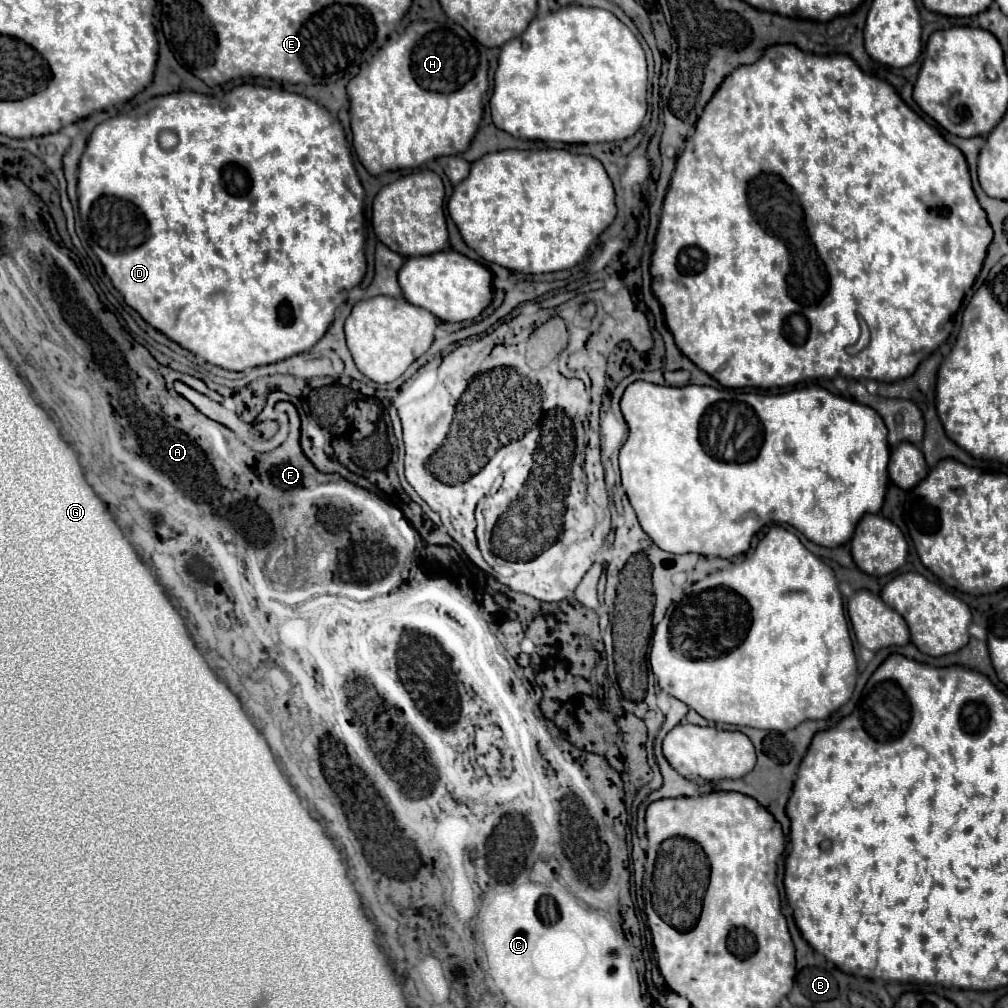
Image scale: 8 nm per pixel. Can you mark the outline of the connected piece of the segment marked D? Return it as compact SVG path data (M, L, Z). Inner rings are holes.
M251 83L233 87L220 99L195 91L179 91L153 97L147 103L125 112L125 115L111 117L97 125L79 163L79 213L83 229L89 235L91 249L101 259L105 273L121 291L125 303L133 307L151 327L165 333L169 339L173 339L193 355L199 355L205 361L229 371L245 371L309 351L333 323L335 311L341 303L345 303L349 289L359 285L365 275L365 191L353 167L351 149L347 145L343 127L339 141L339 125L339 119L313 99L283 89ZM163 131L173 131L179 137L175 149L163 149L159 145L157 137Z

